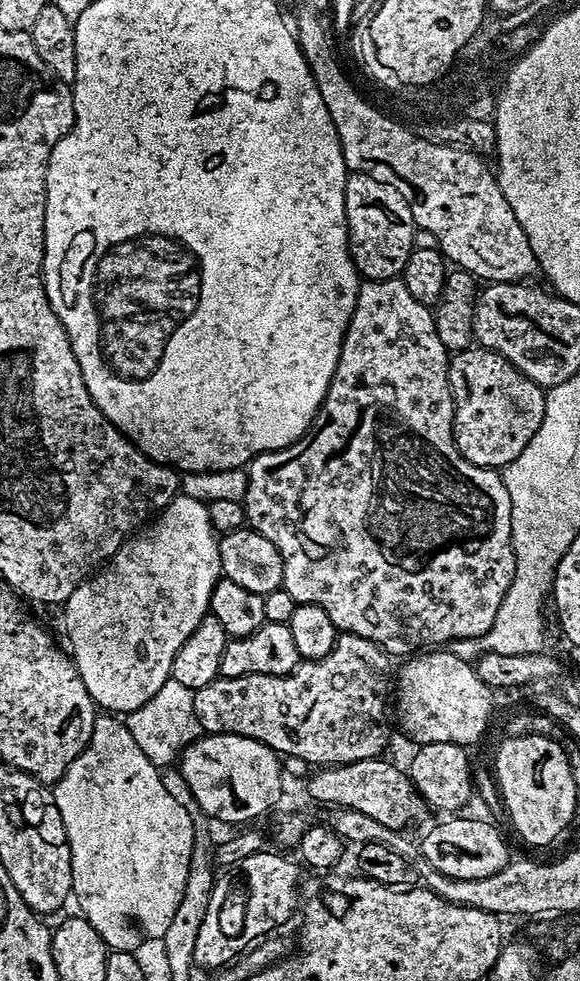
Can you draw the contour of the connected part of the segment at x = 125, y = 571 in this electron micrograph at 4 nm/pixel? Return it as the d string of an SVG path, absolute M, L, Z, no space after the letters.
M176 495L151 523L124 541L103 570L83 580L62 605L64 628L72 643L70 655L88 693L93 698L132 696L136 688L151 689L168 681L182 642L186 642L186 638L198 630L198 622L209 615L212 591L221 578L220 541L212 529L207 503Z

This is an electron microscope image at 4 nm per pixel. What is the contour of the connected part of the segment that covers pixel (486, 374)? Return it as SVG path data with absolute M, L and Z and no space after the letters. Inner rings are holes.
M469 346L448 362L450 390L454 398L454 442L474 466L502 470L538 434L546 410L545 389L522 374L502 354L489 348Z

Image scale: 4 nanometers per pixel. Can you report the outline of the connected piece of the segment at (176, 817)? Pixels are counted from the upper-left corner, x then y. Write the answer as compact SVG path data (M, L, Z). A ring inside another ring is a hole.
M97 715L91 740L84 748L82 754L70 764L63 774L63 778L53 785L55 805L58 806L62 822L66 827L67 842L71 850L71 886L74 902L76 900L79 913L84 920L90 922L100 937L103 938L111 951L134 953L139 946L142 934L147 938L163 938L166 931L180 906L189 872L192 846L194 846L194 822L195 817L189 810L168 790L160 774L161 769L150 762L150 758L144 754L134 740L132 733L127 728L125 721L120 717Z

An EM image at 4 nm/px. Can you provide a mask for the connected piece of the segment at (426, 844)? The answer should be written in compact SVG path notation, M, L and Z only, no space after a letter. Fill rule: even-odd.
M461 818L448 820L445 824L436 824L424 840L419 841L420 853L442 874L450 878L490 878L490 874L498 874L510 859L508 848L495 828L495 823L486 821L468 821Z

